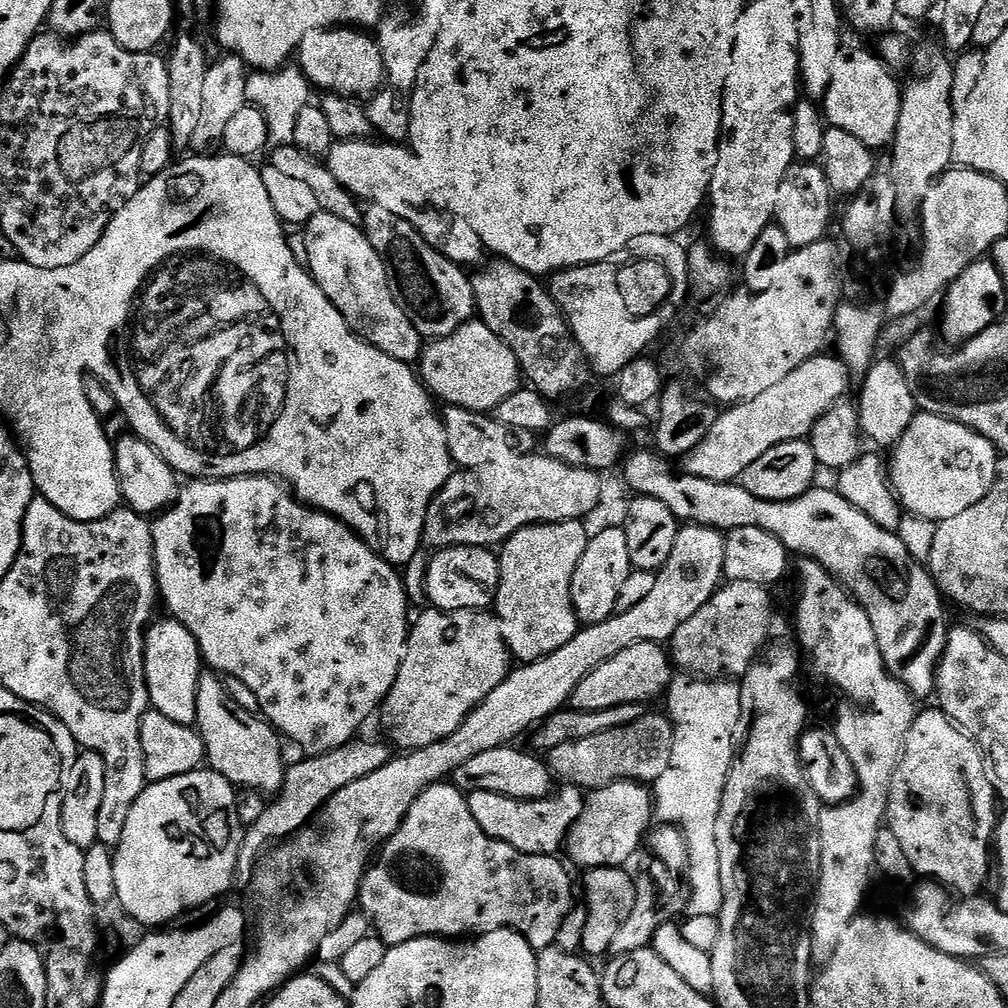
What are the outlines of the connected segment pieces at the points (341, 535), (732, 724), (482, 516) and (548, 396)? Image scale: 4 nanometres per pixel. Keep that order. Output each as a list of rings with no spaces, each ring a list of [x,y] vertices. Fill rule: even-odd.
[[[235,476],[229,480],[197,480],[185,483],[175,504],[161,511],[151,521],[152,541],[156,555],[156,586],[159,597],[168,606],[171,619],[178,621],[198,642],[200,659],[211,671],[250,686],[258,697],[263,719],[267,720],[281,737],[293,740],[308,754],[329,752],[346,742],[357,739],[360,727],[377,715],[378,709],[390,694],[398,678],[398,670],[408,649],[410,631],[410,603],[404,589],[404,577],[388,564],[362,537],[347,528],[335,516],[309,508],[279,479],[270,476]]]
[[[680,674],[668,685],[667,700],[666,715],[672,722],[672,753],[666,774],[662,774],[662,778],[654,782],[654,812],[661,825],[679,828],[688,843],[686,896],[688,892],[689,909],[687,911],[693,916],[719,917],[724,899],[722,874],[718,862],[716,823],[722,806],[722,794],[728,785],[728,775],[738,751],[738,733],[742,728],[740,686],[728,678],[697,678],[692,674]]]
[[[521,454],[494,462],[491,466],[453,471],[451,478],[430,502],[424,523],[424,544],[432,550],[449,547],[482,547],[503,545],[518,530],[531,524],[553,524],[559,520],[584,520],[600,504],[601,473],[570,466],[543,454]]]
[[[496,258],[493,261],[492,265],[489,263],[487,267],[480,270],[485,272],[478,273],[472,280],[479,319],[483,320],[486,326],[490,326],[490,330],[494,330],[494,334],[498,334],[498,338],[502,338],[506,346],[510,346],[514,358],[520,364],[523,379],[545,400],[557,402],[556,400],[562,399],[563,396],[572,396],[575,392],[582,391],[591,380],[594,380],[592,365],[584,357],[580,344],[572,337],[572,330],[568,326],[564,311],[556,304],[551,291],[545,285],[543,288],[540,285],[543,283],[531,272],[514,266],[508,260]]]

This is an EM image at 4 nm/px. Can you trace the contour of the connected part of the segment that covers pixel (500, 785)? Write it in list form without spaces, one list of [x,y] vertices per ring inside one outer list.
[[[516,746],[486,750],[486,754],[477,754],[476,757],[469,758],[462,766],[458,766],[458,770],[452,772],[451,783],[465,794],[493,792],[515,800],[547,800],[554,792],[553,773],[539,755],[528,752],[519,752]]]

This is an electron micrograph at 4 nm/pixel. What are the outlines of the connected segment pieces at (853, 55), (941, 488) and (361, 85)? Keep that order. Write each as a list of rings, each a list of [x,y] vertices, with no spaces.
[[[845,47],[835,59],[830,86],[822,101],[825,121],[850,132],[871,150],[889,147],[895,141],[903,100],[901,85],[890,73],[891,69],[874,52]]]
[[[920,412],[914,417],[890,455],[890,483],[903,511],[935,522],[982,502],[996,480],[996,447],[973,428],[938,414]]]
[[[337,26],[311,32],[302,38],[298,67],[312,86],[325,88],[323,91],[328,94],[349,98],[368,98],[381,91],[386,80],[384,53],[373,37],[371,40],[360,32],[363,31],[352,26]]]

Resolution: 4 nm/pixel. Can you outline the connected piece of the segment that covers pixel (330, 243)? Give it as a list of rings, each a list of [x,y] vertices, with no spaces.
[[[320,211],[310,218],[310,222],[303,225],[304,248],[308,251],[306,267],[312,274],[317,286],[334,302],[334,306],[346,318],[346,322],[357,336],[363,338],[368,344],[373,344],[382,354],[390,354],[390,358],[398,358],[398,362],[415,365],[422,355],[422,337],[420,332],[410,322],[410,318],[404,313],[404,309],[392,287],[392,277],[388,265],[374,250],[374,246],[368,241],[368,235],[364,233],[359,223],[351,224],[346,218],[338,218],[338,214]]]

